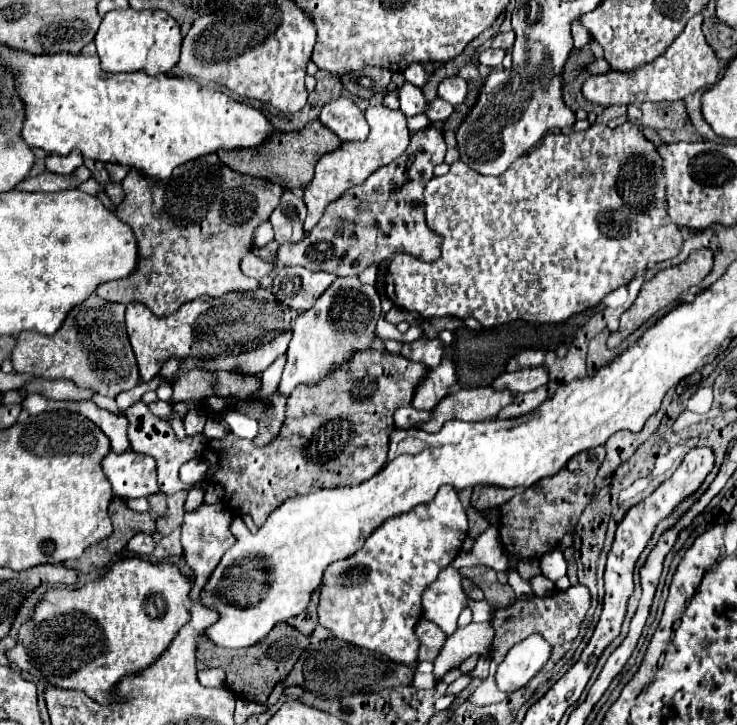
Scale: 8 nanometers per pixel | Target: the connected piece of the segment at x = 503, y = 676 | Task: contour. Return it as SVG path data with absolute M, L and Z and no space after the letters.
M532 634L524 642L512 646L496 670L498 688L510 694L526 686L532 676L548 662L550 652L552 646L540 634Z

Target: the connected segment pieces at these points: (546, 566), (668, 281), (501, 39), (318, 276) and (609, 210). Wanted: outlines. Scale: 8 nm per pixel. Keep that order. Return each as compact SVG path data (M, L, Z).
M552 550L548 554L544 554L540 558L540 570L546 578L550 580L558 580L566 574L566 560L564 560L564 554L560 550Z
M700 248L700 250L694 250L682 264L678 266L672 266L672 268L666 268L666 270L660 270L652 280L644 282L642 288L640 288L640 294L636 298L636 302L620 316L620 328L612 334L612 338L616 342L624 340L628 334L632 334L634 330L638 330L652 314L656 314L658 310L670 306L684 290L688 290L690 286L696 286L702 282L702 278L712 270L712 262L714 262L714 254L710 248Z
M500 32L492 38L492 48L502 48L502 50L510 50L514 42L514 32Z
M300 266L280 268L274 278L272 292L282 304L302 312L314 306L316 298L326 290L326 286L332 284L334 278L334 274L310 272Z
M592 124L584 132L572 132L572 134L548 134L544 136L542 144L534 146L520 158L512 162L512 166L502 176L482 176L476 170L472 170L462 160L456 160L450 166L450 172L444 176L434 176L432 182L428 182L424 190L424 206L426 206L426 218L428 226L432 226L436 232L444 236L442 242L442 256L436 262L422 262L412 258L406 252L398 252L386 274L386 296L398 306L408 312L418 312L424 320L430 320L434 316L454 316L454 318L476 318L482 326L490 328L496 324L506 324L512 320L524 320L524 322L564 322L572 314L584 312L588 308L594 308L600 304L600 300L610 294L612 290L626 286L638 272L644 272L648 264L656 264L668 258L674 258L682 248L682 236L678 226L668 218L666 212L666 194L664 194L664 178L662 178L662 166L660 156L656 154L654 144L642 134L640 126L636 124L622 124L616 128L608 128L606 124Z

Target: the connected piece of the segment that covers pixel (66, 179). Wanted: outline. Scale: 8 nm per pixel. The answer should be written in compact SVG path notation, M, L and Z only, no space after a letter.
M80 166L70 176L58 176L52 172L44 172L44 174L38 174L36 178L24 178L16 188L26 190L26 192L58 192L66 188L76 188L80 182L88 178L90 178L88 168Z

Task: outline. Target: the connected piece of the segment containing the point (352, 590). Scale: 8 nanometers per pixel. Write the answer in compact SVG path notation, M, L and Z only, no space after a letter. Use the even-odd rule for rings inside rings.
M442 486L430 504L420 504L410 512L388 518L376 532L372 532L362 550L330 564L324 570L318 602L318 624L328 628L334 638L384 654L388 660L404 664L408 668L418 666L420 640L416 636L416 624L422 618L422 594L438 580L438 574L452 564L468 538L468 518L462 502L452 486Z

